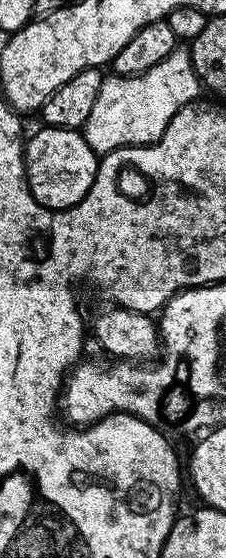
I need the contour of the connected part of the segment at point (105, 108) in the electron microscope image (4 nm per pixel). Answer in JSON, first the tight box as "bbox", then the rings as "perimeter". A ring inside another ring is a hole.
{"bbox":[82,48,201,156],"perimeter":[[[177,48],[166,60],[154,64],[141,74],[105,77],[98,88],[98,100],[90,111],[90,120],[82,128],[86,144],[98,156],[114,152],[123,146],[151,146],[166,132],[170,120],[183,106],[189,106],[201,97],[200,78],[192,67],[192,56],[187,49]]]}

